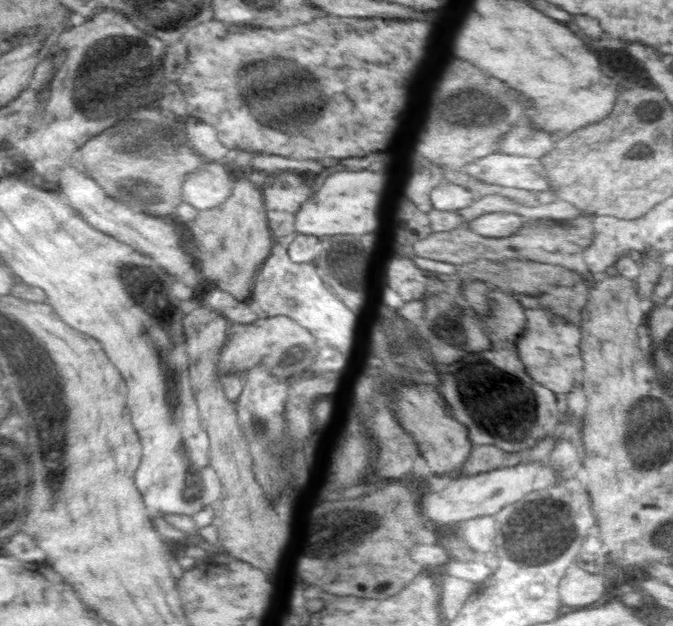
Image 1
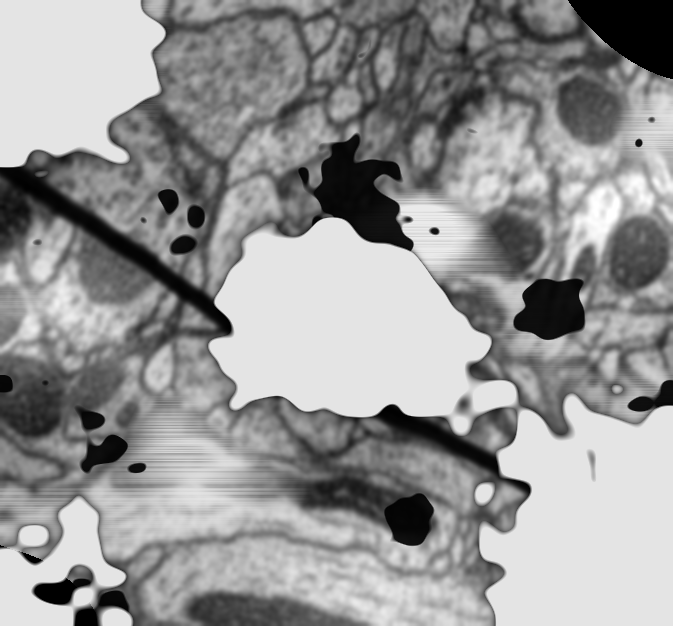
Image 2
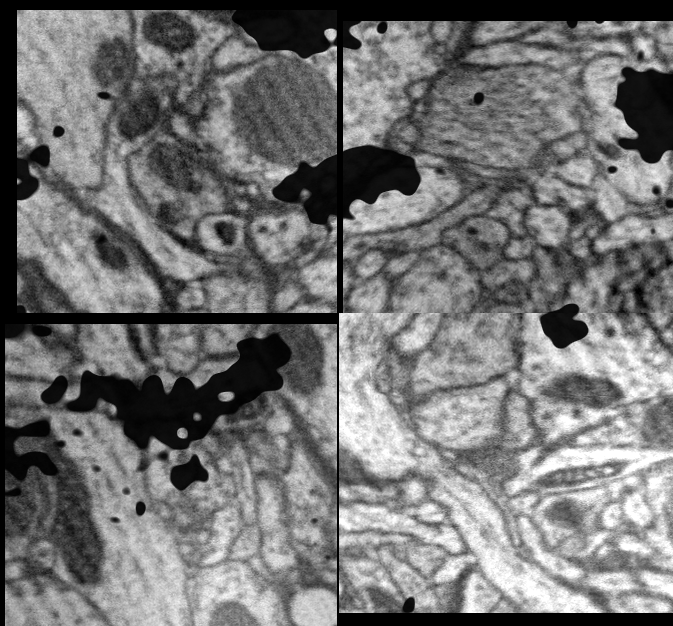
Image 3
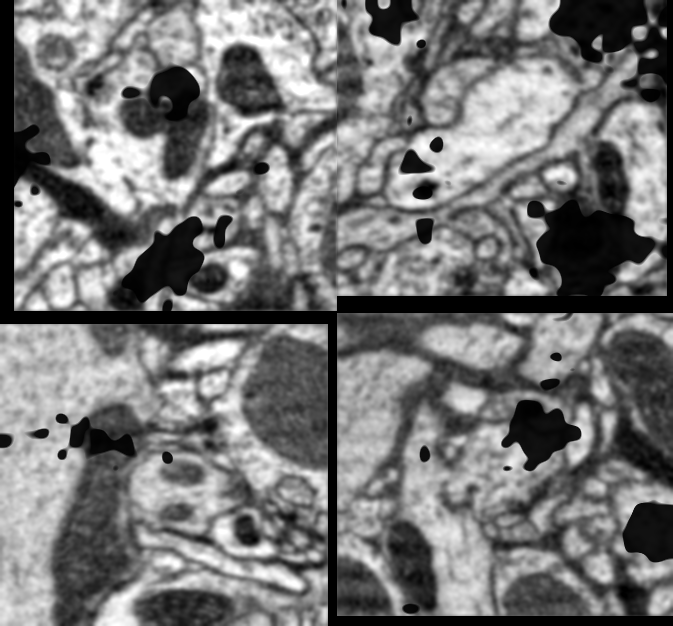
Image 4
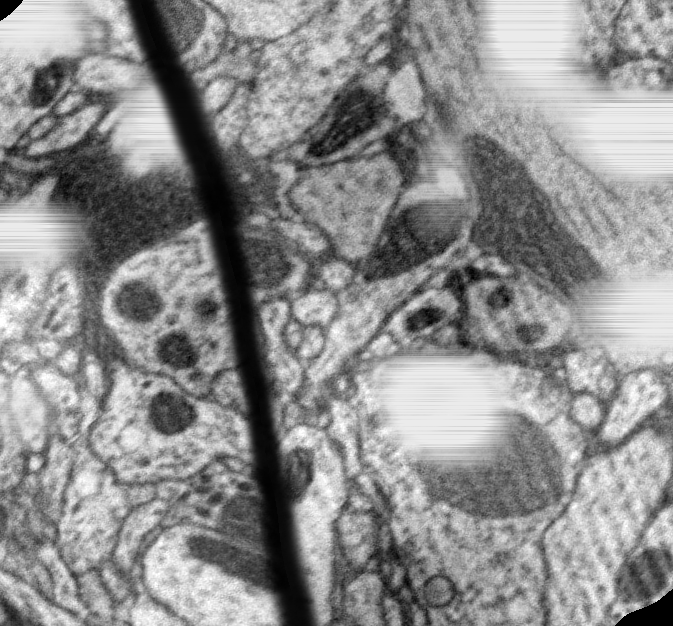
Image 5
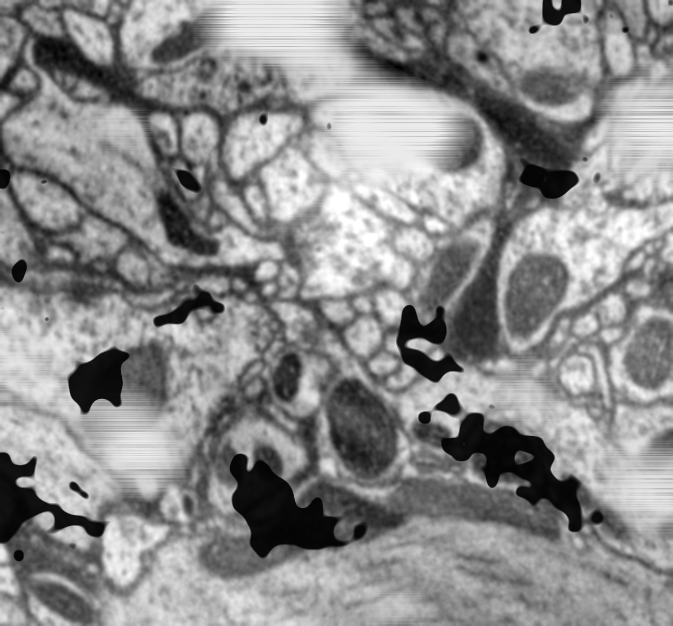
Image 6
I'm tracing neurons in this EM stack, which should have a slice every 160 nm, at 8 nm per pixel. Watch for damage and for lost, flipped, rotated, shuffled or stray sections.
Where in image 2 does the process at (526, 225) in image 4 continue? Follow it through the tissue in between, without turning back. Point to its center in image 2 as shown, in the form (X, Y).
(343, 105)

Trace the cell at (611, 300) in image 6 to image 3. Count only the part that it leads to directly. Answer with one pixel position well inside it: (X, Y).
(277, 553)

